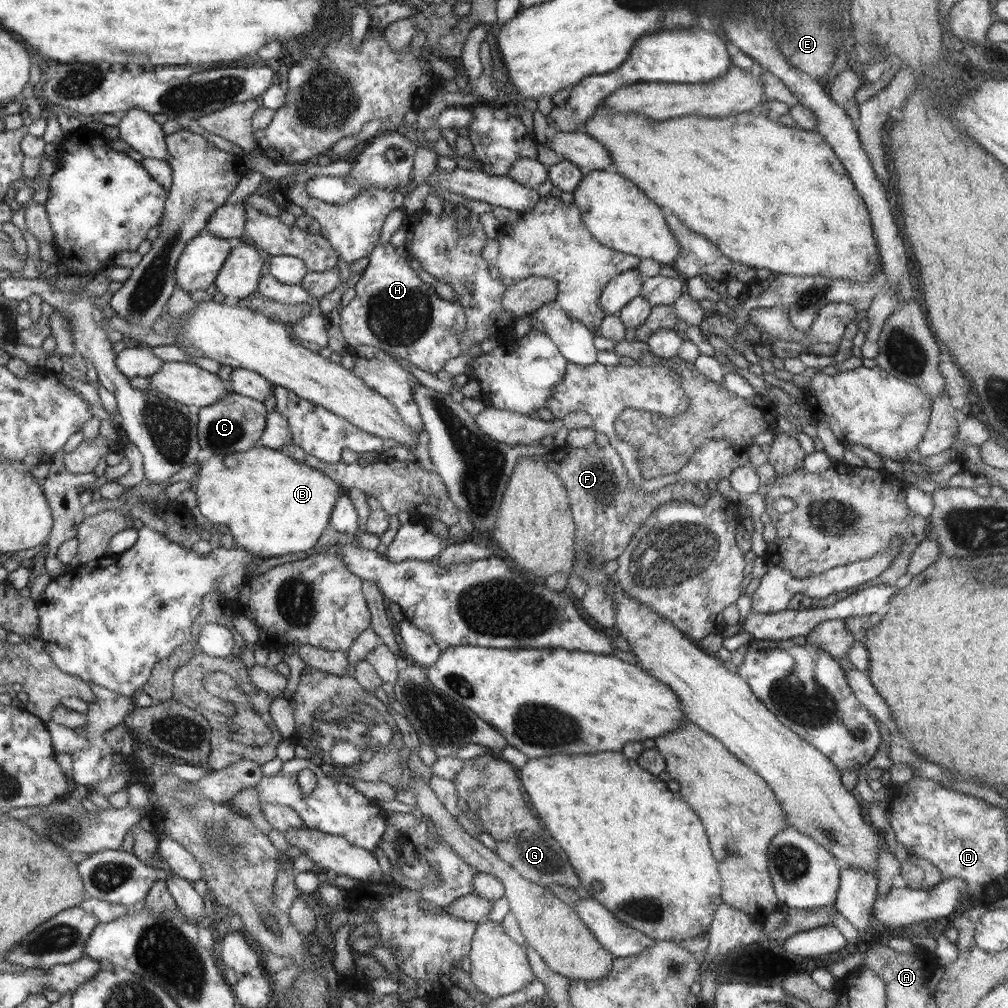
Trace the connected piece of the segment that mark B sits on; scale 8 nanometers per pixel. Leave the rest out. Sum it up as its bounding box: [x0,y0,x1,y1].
[195,444,340,559]

